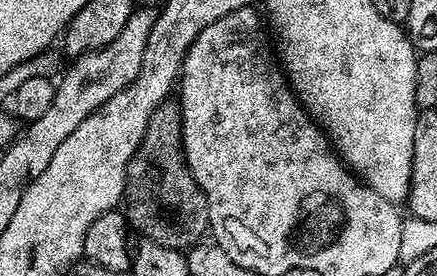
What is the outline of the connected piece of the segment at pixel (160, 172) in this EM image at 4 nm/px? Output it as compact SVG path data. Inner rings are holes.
M167 102L158 107L152 114L152 118L148 122L148 130L144 130L144 138L140 142L140 146L136 150L136 154L132 158L132 162L126 167L126 190L124 193L124 215L128 221L129 227L134 228L147 240L151 240L153 244L160 245L161 248L176 248L179 250L189 250L199 243L207 235L210 220L208 206L206 205L206 195L202 192L202 188L198 184L198 179L190 173L190 167L186 165L186 158L182 151L182 109L177 103Z

